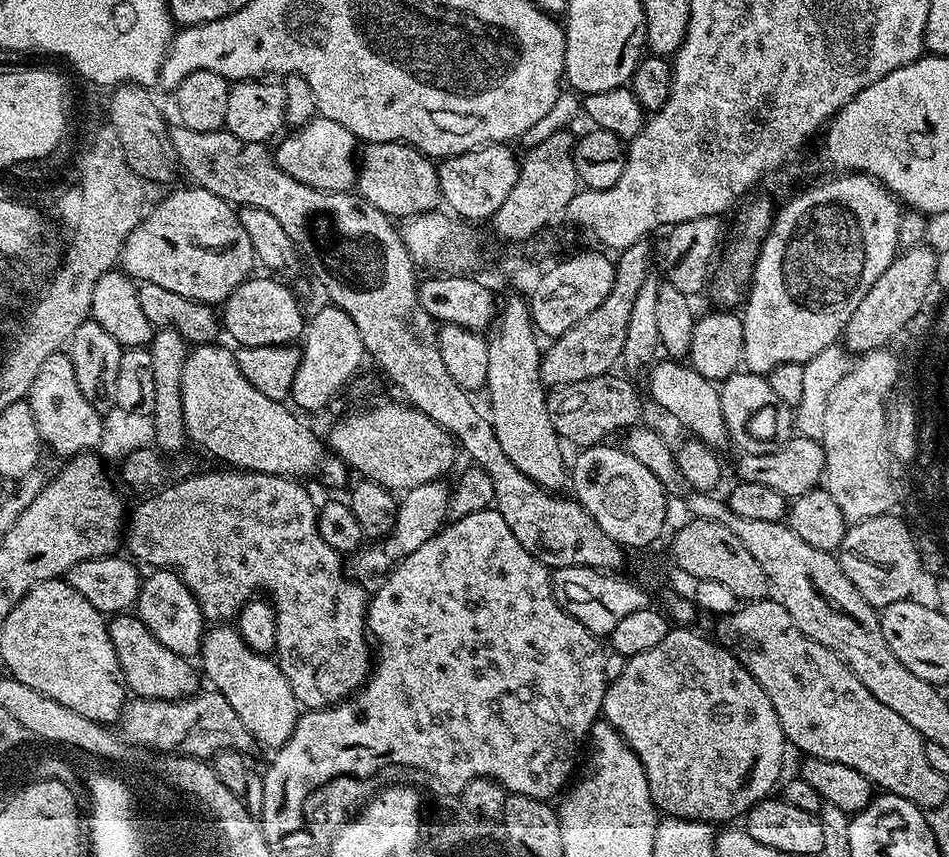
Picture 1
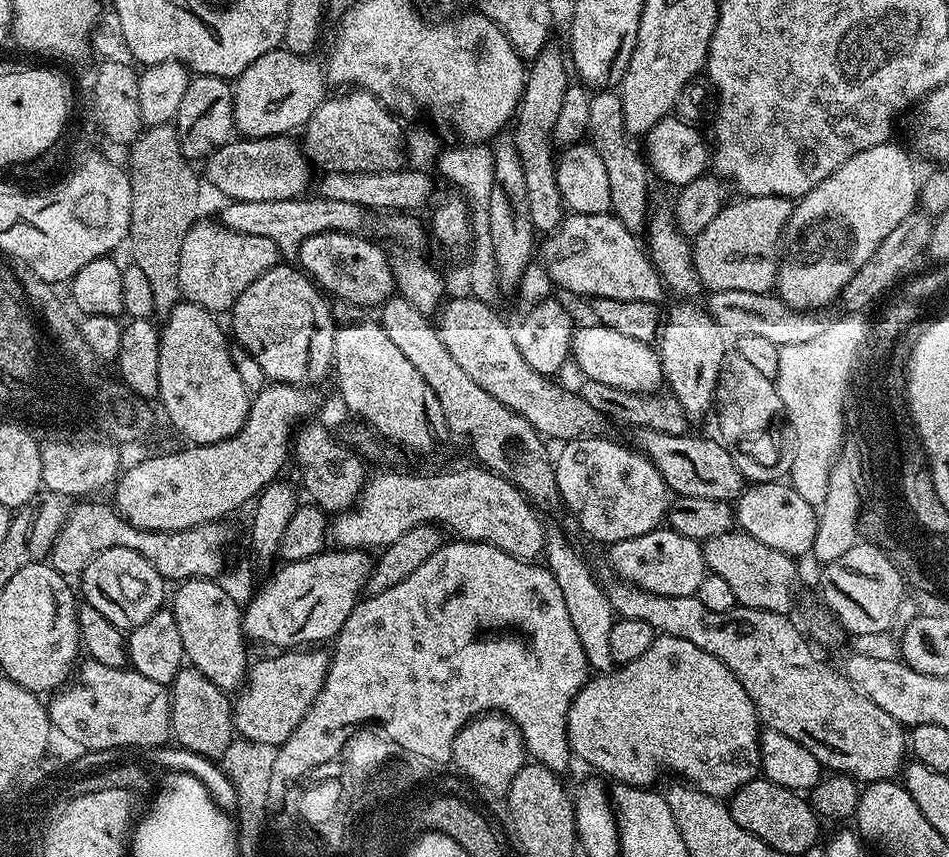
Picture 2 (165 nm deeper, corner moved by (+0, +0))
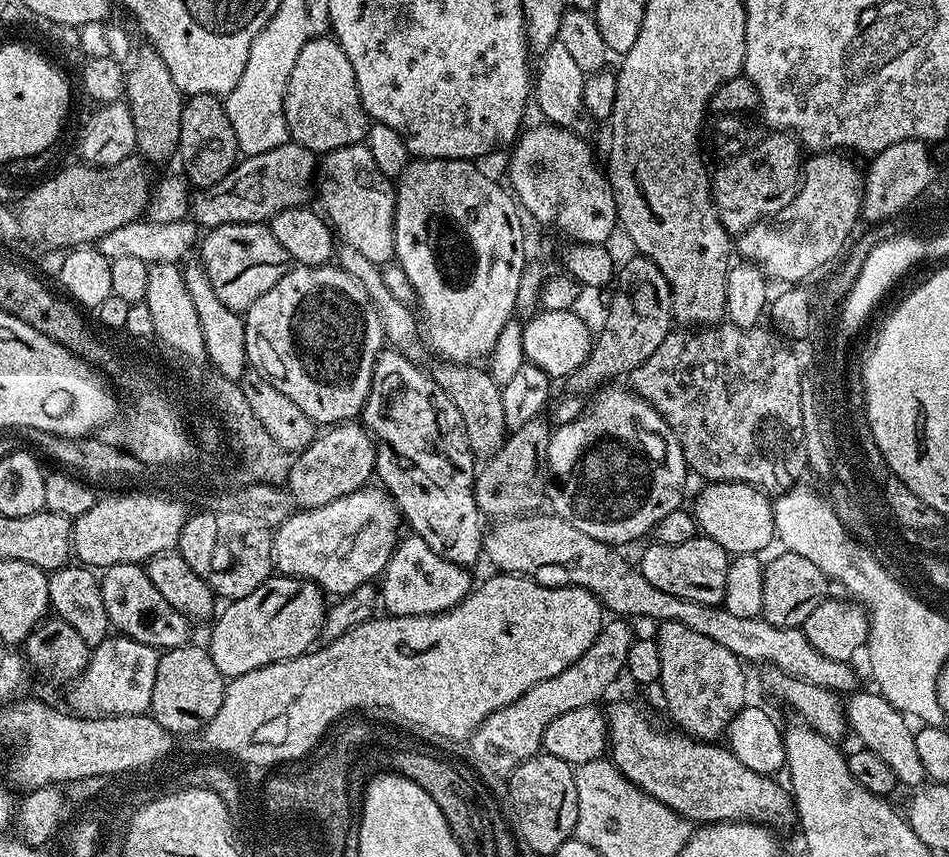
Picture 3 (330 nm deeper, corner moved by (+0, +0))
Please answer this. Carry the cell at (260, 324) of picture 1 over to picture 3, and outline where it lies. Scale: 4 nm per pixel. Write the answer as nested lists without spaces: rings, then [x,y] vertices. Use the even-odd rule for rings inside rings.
[[[339,266],[289,267],[285,276],[278,278],[278,282],[274,282],[274,286],[266,290],[266,294],[262,294],[249,306],[248,311],[243,313],[243,318],[246,326],[246,354],[249,365],[281,391],[286,398],[290,398],[290,402],[294,402],[294,406],[298,406],[302,414],[306,414],[318,426],[335,426],[341,422],[355,421],[363,413],[364,403],[370,394],[376,357],[385,351],[386,341],[382,330],[382,318],[378,318],[378,310],[374,310],[374,302],[370,302],[370,296],[366,294],[360,281],[351,276],[349,272],[345,272]]]

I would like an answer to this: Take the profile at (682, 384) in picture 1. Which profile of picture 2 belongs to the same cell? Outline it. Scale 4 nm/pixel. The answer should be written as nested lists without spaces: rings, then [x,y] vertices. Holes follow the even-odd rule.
[[[592,322],[589,328],[577,327],[572,333],[571,359],[580,367],[581,377],[594,382],[606,382],[606,386],[618,386],[618,390],[652,394],[659,384],[665,383],[660,368],[660,353],[652,344],[643,344],[627,334],[618,334],[604,324]]]

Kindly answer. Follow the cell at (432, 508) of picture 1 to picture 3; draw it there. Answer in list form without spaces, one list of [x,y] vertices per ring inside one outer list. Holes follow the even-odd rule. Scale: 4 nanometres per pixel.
[[[272,574],[250,594],[225,603],[223,608],[211,625],[212,637],[206,641],[206,647],[222,675],[235,678],[267,664],[293,660],[309,651],[317,643],[324,624],[326,596],[313,580]]]

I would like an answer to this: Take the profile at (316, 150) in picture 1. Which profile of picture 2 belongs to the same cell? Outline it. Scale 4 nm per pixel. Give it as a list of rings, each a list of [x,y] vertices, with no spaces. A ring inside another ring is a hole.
[[[291,135],[233,138],[203,161],[203,179],[207,183],[209,180],[229,201],[274,202],[303,197],[313,169],[303,147],[292,139]]]

